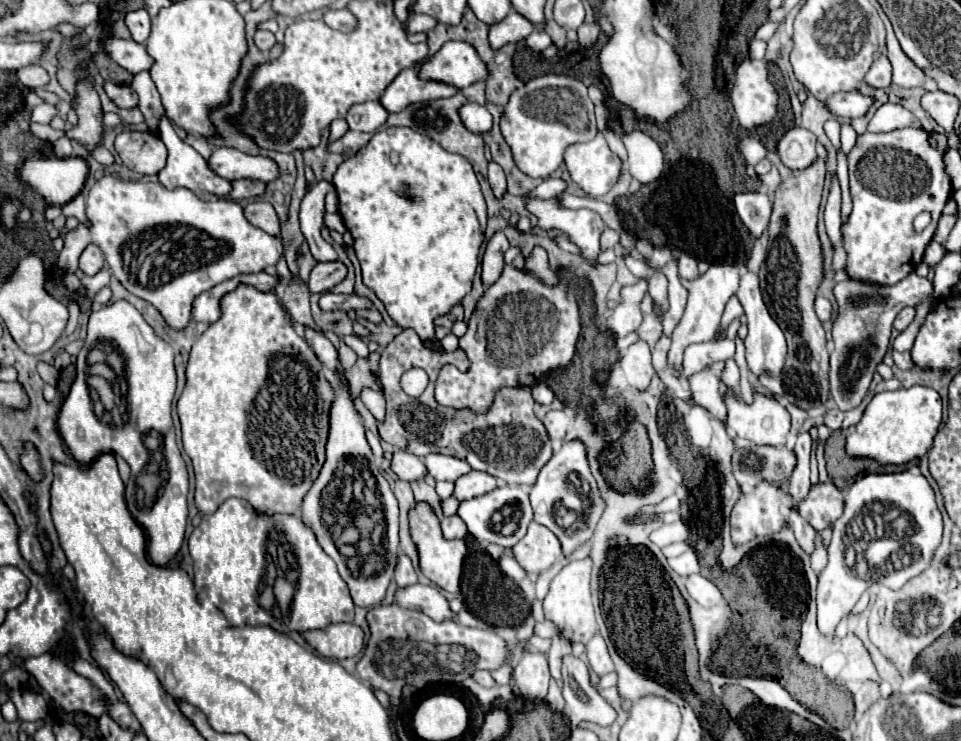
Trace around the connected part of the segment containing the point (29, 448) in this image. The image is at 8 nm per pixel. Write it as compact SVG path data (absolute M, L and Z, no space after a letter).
M30 442L24 444L24 452L20 454L20 464L22 464L22 468L28 472L28 476L32 478L34 484L38 484L38 482L44 478L42 466L40 466L40 456L38 456L36 448L34 448Z

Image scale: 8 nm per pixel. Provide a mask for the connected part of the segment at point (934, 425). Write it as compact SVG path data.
M924 386L900 388L876 394L866 406L862 420L846 432L846 454L852 458L870 458L878 464L906 464L922 458L942 422L942 402L936 390Z

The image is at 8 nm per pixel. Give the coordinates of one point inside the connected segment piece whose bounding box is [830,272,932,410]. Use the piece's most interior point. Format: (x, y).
(861, 332)

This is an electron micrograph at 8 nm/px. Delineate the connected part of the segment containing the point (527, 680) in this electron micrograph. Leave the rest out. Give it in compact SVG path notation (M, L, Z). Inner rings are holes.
M536 650L522 654L522 658L516 664L514 678L524 698L544 700L544 696L548 694L548 684L550 684L550 670L548 670L546 654L536 652Z

